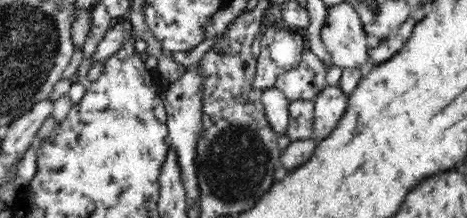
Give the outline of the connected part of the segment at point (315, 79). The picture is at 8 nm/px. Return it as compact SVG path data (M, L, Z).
M304 51L301 62L296 64L296 68L279 76L275 87L282 90L290 102L313 101L325 88L323 83L327 81L326 72L325 64L313 52Z

